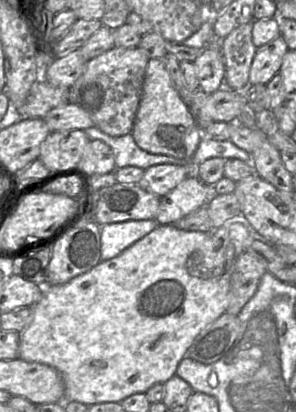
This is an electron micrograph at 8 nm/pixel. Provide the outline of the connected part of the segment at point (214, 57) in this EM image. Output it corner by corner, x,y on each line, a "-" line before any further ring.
215,46
204,48
193,62
199,88
212,94
224,85
225,64
221,50

